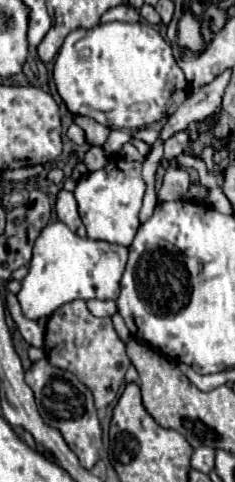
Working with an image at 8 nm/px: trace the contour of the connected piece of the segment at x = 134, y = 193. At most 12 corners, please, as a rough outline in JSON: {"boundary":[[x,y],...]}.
{"boundary":[[111,155],[77,181],[87,237],[129,247],[147,185]]}

